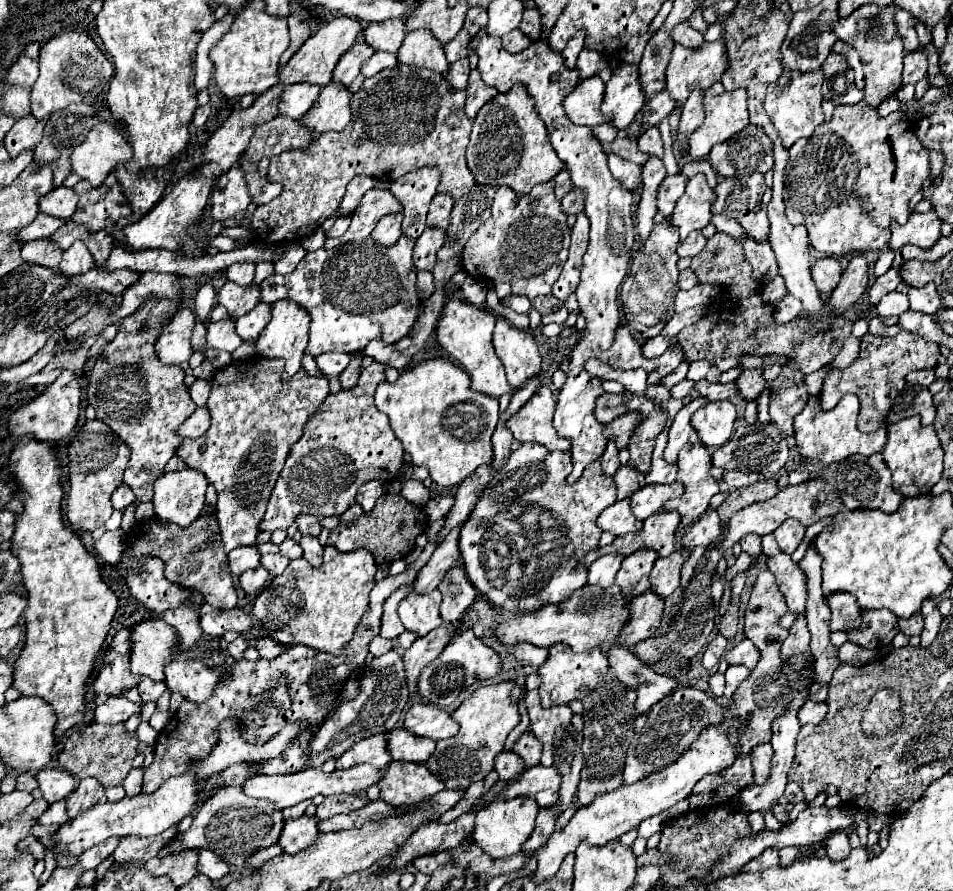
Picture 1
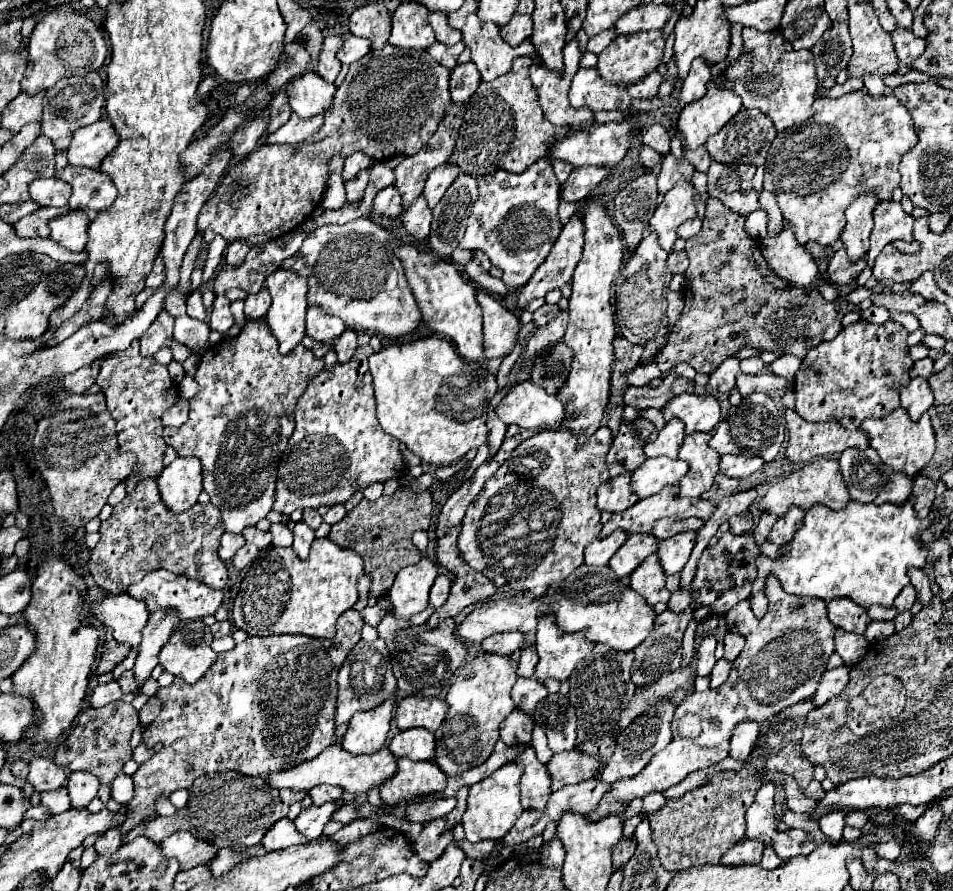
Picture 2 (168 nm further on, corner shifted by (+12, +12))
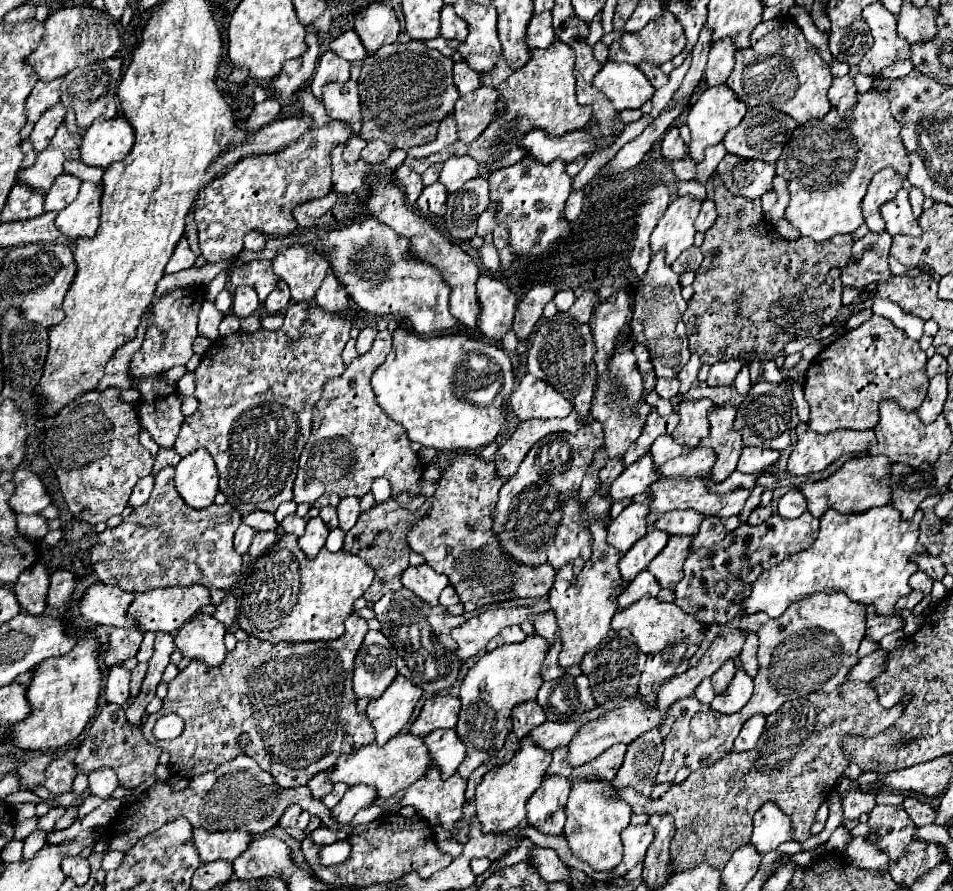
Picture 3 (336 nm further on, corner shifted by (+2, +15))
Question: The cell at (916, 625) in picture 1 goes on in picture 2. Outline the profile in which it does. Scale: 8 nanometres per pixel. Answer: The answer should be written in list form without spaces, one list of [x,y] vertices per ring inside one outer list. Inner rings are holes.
[[[907,585],[907,587],[901,591],[901,595],[895,599],[893,605],[895,605],[897,611],[905,611],[905,609],[911,609],[911,607],[913,607],[915,599],[917,599],[915,587],[913,587],[913,585]]]

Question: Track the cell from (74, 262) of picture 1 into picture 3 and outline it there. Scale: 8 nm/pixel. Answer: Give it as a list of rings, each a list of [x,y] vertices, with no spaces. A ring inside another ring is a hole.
[[[83,182],[79,196],[57,214],[57,228],[65,238],[93,238],[99,226],[99,200],[101,184]]]

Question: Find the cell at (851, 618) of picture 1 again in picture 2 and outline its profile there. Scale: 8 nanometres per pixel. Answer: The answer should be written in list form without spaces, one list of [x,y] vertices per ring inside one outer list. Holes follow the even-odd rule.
[[[833,599],[827,603],[827,609],[829,609],[831,623],[843,631],[863,635],[867,625],[871,623],[867,609],[853,603],[851,599]]]

